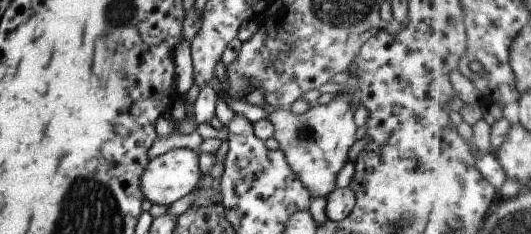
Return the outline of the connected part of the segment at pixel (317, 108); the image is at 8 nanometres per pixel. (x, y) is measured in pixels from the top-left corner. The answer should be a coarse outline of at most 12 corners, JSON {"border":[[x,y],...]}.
{"border":[[339,93],[296,115],[271,110],[273,138],[311,199],[328,198],[357,127]]}

